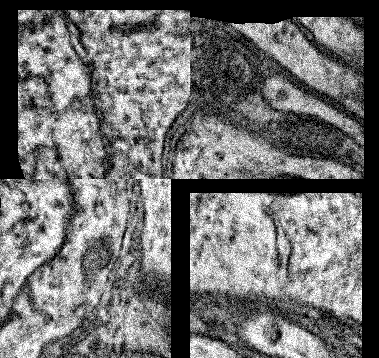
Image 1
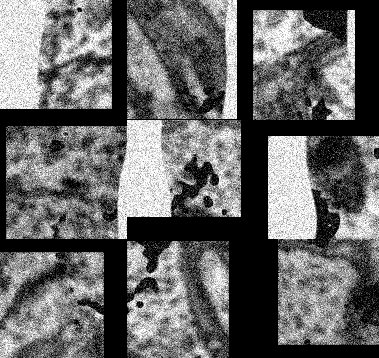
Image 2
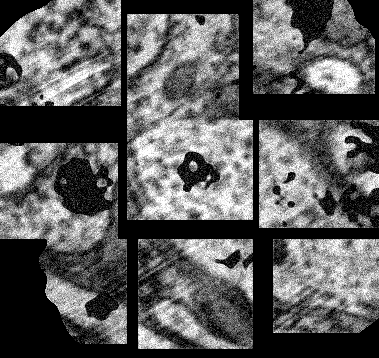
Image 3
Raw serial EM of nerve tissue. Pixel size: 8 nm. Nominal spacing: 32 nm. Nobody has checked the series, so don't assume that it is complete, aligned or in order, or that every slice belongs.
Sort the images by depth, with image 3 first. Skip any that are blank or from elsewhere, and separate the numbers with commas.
3, 1, 2

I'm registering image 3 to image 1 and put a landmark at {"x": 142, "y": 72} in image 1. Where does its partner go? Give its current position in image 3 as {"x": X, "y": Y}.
{"x": 60, "y": 227}

